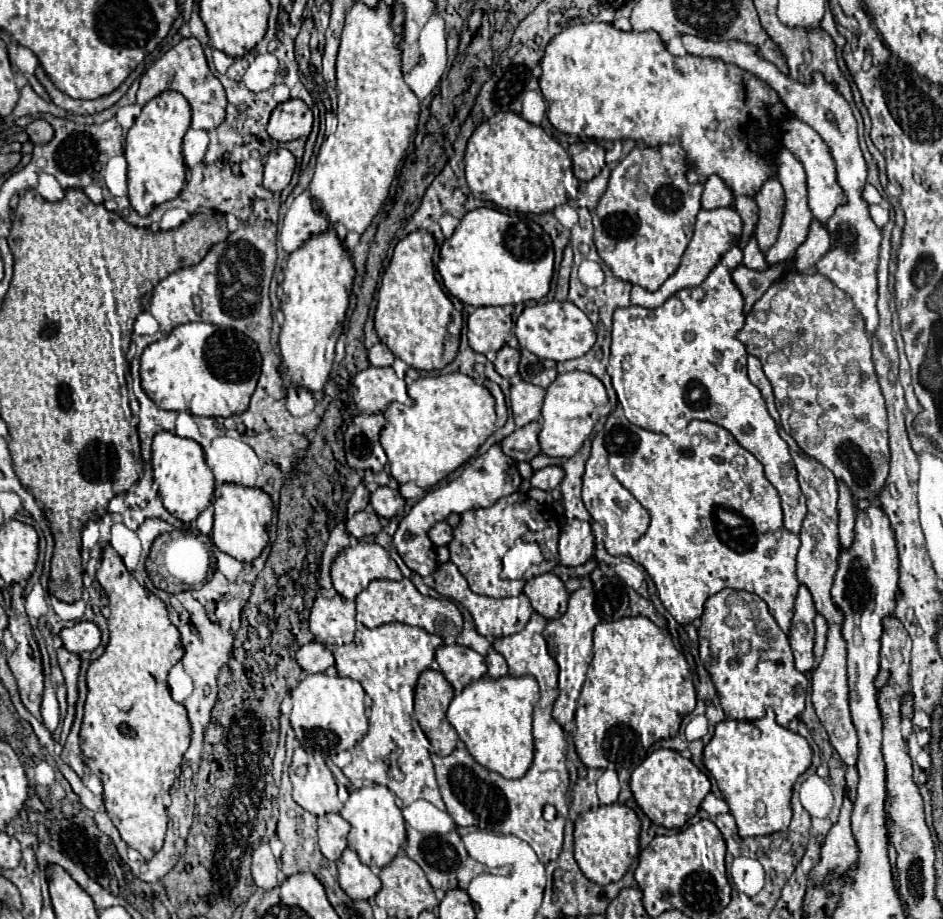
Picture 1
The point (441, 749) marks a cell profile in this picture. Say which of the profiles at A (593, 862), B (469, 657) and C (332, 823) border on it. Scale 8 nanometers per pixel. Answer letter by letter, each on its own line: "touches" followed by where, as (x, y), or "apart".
A: apart
B: touches (445, 679)
C: apart

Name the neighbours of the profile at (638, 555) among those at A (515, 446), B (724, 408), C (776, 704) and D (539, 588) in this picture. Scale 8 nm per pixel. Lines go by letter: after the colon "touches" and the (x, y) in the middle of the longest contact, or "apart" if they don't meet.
A: apart
B: touches (737, 443)
C: touches (747, 591)
D: apart

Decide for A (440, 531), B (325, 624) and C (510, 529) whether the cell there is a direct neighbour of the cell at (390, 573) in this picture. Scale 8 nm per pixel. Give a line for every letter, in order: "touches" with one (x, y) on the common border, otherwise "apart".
A: apart
B: touches (345, 597)
C: apart

